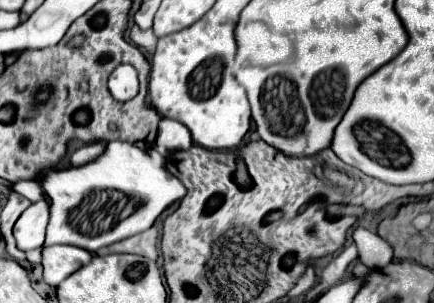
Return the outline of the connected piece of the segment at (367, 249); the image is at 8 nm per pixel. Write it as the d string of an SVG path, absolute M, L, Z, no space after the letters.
M355 227L353 241L357 243L359 259L361 259L361 263L365 267L369 267L369 269L381 269L381 267L385 267L385 265L391 263L393 249L377 233L367 231L365 227Z

